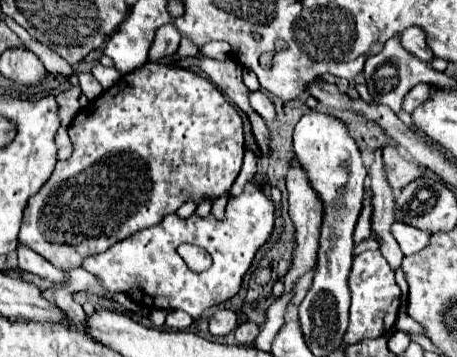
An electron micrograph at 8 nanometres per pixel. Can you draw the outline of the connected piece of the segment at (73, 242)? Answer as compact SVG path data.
M146 63L140 69L136 69L134 73L122 75L114 87L106 89L98 99L90 101L90 105L80 109L80 113L74 117L74 121L68 127L68 135L70 135L74 151L72 151L68 161L56 163L54 173L44 183L44 187L34 197L30 197L30 201L24 209L22 229L20 229L20 237L18 237L20 245L26 245L32 251L40 253L44 259L48 259L54 267L58 267L62 271L70 271L74 267L80 267L88 255L96 255L96 253L102 253L104 249L110 249L116 241L122 241L122 239L134 235L138 229L158 225L158 221L162 221L162 217L174 213L182 203L186 203L190 199L200 203L204 197L212 197L212 199L220 197L222 193L226 193L232 187L234 179L238 177L240 167L242 167L242 157L244 157L242 117L226 101L226 97L208 79L204 79L192 71L186 71L186 69L176 69L176 67L158 65L158 63Z

